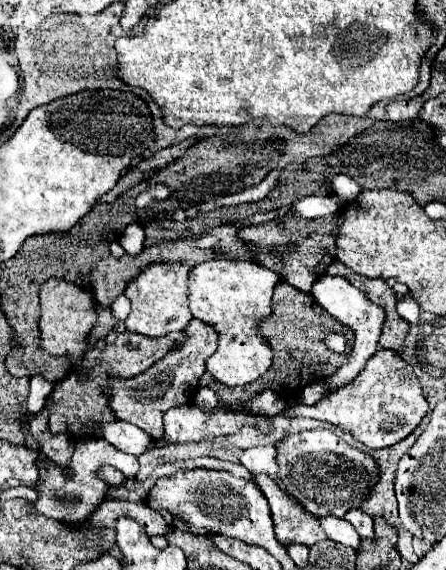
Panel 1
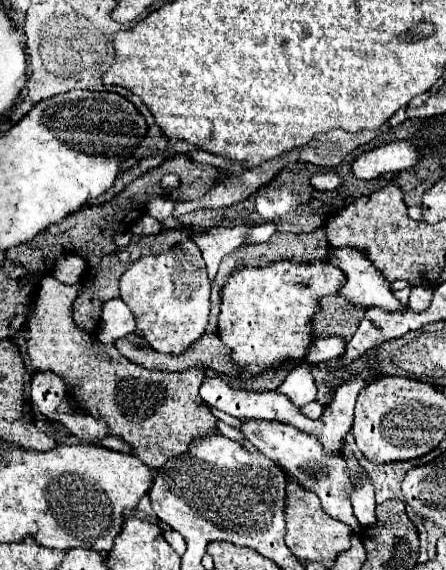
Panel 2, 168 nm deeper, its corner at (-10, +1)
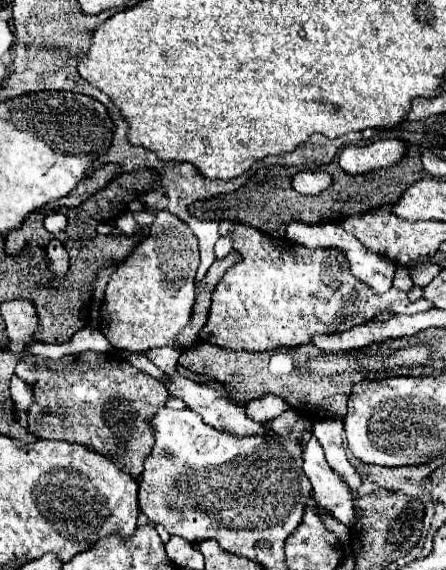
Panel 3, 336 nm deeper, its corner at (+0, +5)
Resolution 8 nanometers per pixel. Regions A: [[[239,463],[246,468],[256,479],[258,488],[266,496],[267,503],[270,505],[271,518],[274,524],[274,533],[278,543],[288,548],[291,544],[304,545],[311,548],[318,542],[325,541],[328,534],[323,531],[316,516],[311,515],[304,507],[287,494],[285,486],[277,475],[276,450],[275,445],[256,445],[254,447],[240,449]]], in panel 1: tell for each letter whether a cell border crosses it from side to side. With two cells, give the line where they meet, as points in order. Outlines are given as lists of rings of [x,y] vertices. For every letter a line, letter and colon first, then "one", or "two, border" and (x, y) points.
A: two, border (254, 475), (257, 472), (265, 472), (283, 489)

